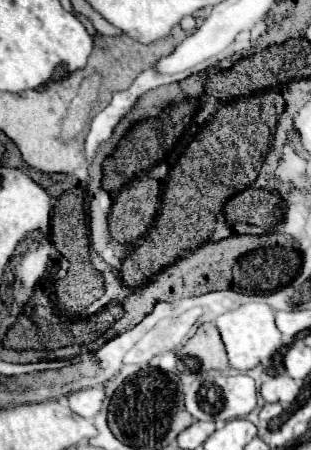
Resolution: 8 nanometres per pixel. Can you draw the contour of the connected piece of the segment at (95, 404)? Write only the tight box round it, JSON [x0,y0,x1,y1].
[69,387,105,417]

